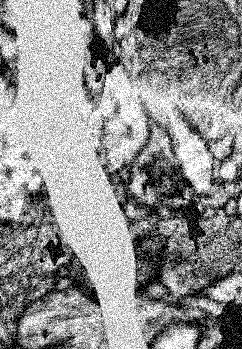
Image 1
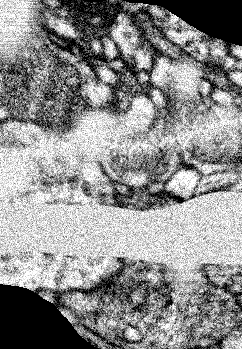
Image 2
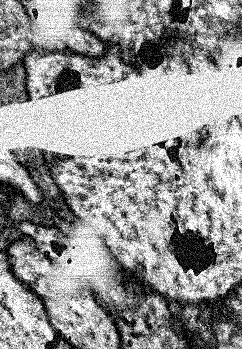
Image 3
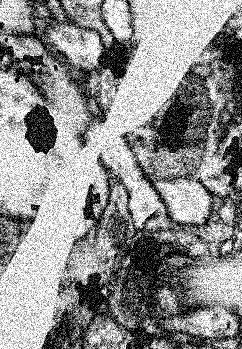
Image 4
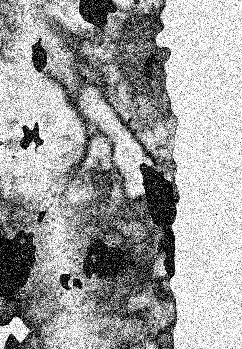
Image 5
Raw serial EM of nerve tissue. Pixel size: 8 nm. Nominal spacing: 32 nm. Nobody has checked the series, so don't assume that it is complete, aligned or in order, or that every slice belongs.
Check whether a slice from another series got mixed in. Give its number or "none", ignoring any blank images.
3

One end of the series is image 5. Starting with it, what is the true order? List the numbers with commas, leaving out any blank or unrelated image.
5, 4, 1, 2

